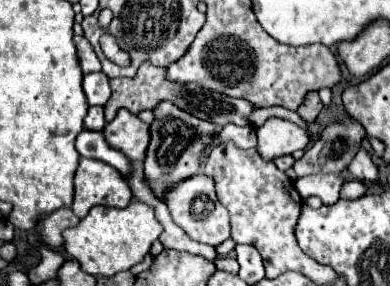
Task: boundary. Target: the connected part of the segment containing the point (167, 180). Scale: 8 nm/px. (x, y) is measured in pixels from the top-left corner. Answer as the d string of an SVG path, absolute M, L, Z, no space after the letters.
M159 103L153 113L155 121L151 125L151 143L145 159L145 179L149 181L149 187L153 189L157 199L163 201L163 191L167 191L171 183L181 183L183 179L197 175L207 153L215 145L215 131L219 131L219 127L189 115L173 103Z

